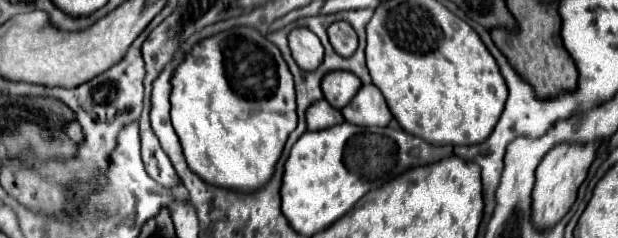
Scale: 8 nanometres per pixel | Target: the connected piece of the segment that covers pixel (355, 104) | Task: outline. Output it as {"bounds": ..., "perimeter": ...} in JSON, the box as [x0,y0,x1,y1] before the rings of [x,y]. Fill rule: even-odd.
{"bounds":[341,86,393,126],"perimeter":[[[361,86],[355,98],[341,110],[343,118],[355,126],[387,126],[393,118],[377,86]]]}

